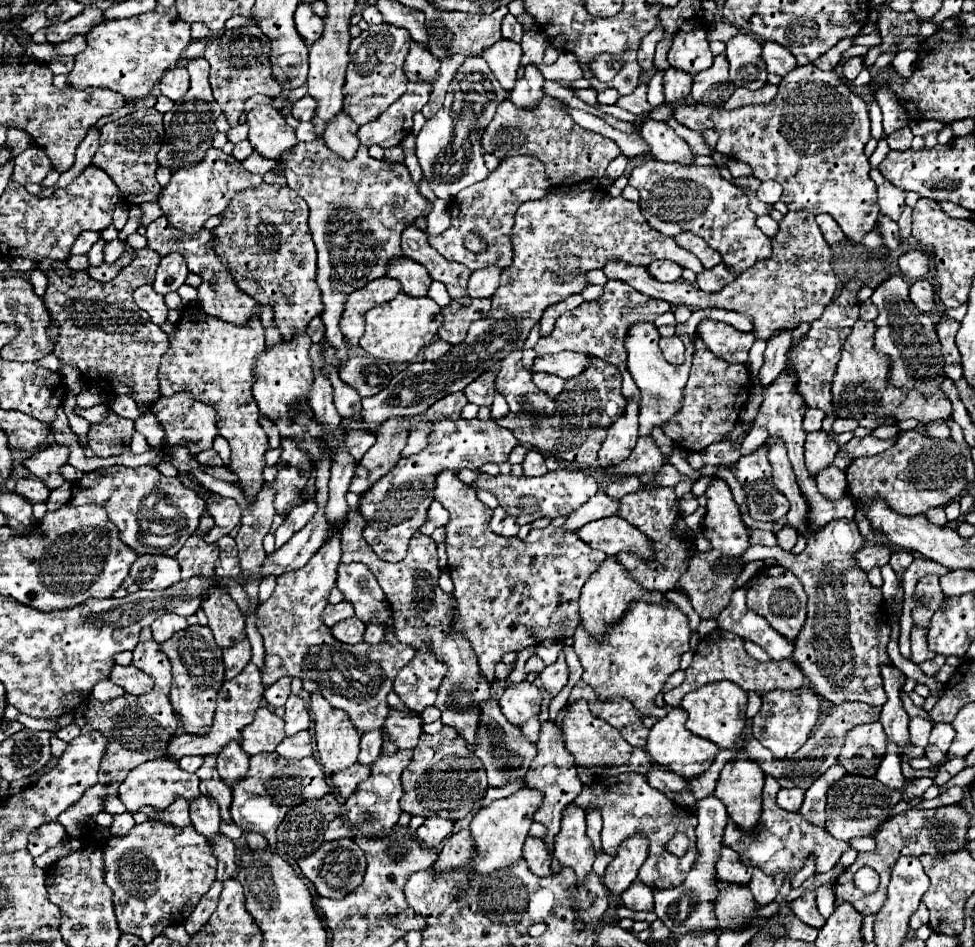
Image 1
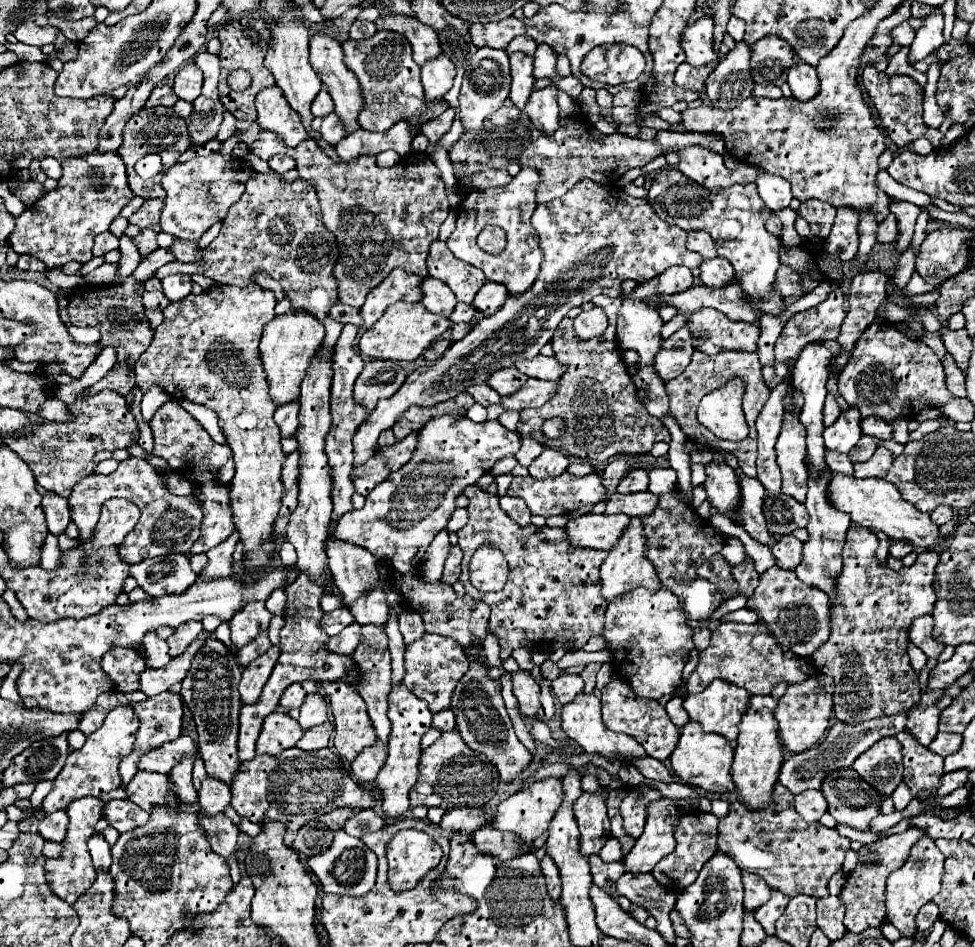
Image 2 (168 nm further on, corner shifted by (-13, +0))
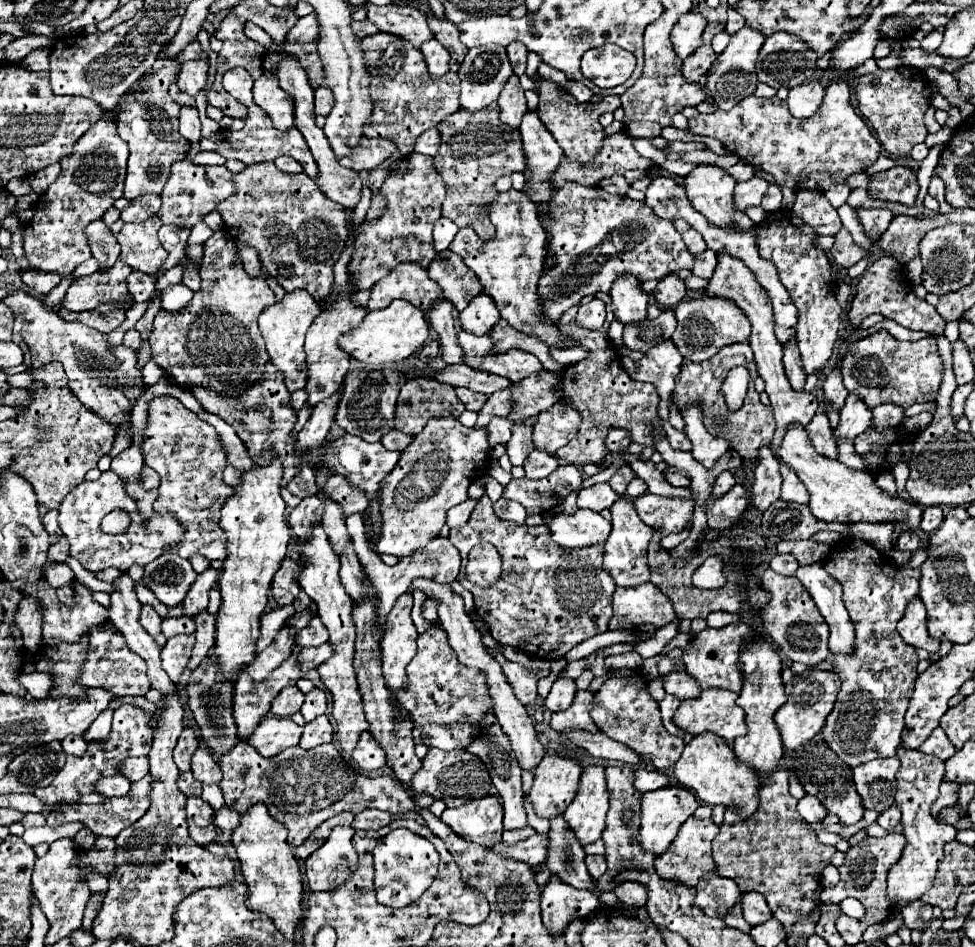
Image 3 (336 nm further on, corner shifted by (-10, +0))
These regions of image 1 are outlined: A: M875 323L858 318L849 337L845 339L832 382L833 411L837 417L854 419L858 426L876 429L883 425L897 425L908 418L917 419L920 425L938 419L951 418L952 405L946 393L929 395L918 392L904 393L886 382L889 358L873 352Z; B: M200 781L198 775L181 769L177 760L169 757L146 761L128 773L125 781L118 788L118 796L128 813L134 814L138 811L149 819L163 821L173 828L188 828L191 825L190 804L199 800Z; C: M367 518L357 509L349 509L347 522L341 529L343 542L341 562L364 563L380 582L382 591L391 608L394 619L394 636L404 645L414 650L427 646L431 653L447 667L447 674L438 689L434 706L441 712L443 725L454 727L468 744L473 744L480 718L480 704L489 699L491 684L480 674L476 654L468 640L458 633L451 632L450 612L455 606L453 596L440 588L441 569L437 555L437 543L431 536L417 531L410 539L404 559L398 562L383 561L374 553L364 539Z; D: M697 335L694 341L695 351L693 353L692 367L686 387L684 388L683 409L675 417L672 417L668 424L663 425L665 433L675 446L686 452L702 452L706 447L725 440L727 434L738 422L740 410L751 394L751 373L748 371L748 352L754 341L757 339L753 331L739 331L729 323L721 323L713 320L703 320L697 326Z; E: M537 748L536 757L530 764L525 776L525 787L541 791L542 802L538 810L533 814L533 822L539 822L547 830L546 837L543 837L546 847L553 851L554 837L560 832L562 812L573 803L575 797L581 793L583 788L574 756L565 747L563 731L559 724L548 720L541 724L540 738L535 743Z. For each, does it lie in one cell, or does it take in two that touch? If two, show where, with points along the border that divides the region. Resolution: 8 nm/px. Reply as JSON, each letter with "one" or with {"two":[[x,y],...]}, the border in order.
{"A":"one","B":{"two":[[189,804],[182,797],[177,797],[163,808],[143,806],[138,810]]},"C":"one","D":{"two":[[697,334],[702,338],[703,343],[721,359],[734,363],[743,362],[745,364]]},"E":"one"}

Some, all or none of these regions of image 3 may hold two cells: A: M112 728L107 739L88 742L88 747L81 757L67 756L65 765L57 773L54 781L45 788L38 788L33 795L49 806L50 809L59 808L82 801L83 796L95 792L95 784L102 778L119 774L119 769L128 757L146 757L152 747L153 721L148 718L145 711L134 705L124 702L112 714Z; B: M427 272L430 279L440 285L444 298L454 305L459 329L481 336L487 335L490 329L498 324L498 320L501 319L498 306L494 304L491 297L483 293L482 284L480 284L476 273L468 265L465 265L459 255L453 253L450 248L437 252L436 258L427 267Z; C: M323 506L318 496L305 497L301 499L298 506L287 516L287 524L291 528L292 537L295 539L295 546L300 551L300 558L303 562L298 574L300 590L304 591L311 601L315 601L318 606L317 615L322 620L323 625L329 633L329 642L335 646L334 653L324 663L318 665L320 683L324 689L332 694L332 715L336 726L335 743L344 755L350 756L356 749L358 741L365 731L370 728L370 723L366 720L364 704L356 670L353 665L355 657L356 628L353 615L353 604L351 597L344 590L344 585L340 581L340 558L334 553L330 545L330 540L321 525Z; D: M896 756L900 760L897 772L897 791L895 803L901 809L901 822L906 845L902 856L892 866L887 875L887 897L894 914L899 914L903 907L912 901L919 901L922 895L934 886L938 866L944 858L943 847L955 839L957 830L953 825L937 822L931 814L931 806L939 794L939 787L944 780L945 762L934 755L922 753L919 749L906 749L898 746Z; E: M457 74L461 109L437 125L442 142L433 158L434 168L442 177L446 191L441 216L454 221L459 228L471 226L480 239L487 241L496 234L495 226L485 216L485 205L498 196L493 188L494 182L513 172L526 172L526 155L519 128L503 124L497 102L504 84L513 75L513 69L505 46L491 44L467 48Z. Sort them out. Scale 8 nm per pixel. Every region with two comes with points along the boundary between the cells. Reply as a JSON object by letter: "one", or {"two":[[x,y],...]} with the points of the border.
{"A":"one","B":{"two":[[482,292],[478,293],[457,313]]},"C":{"two":[[320,523],[315,522],[310,527],[308,536],[295,539]]},"D":"one","E":{"two":[[496,102],[490,102],[484,108],[475,112],[470,112],[464,108],[461,109]]}}

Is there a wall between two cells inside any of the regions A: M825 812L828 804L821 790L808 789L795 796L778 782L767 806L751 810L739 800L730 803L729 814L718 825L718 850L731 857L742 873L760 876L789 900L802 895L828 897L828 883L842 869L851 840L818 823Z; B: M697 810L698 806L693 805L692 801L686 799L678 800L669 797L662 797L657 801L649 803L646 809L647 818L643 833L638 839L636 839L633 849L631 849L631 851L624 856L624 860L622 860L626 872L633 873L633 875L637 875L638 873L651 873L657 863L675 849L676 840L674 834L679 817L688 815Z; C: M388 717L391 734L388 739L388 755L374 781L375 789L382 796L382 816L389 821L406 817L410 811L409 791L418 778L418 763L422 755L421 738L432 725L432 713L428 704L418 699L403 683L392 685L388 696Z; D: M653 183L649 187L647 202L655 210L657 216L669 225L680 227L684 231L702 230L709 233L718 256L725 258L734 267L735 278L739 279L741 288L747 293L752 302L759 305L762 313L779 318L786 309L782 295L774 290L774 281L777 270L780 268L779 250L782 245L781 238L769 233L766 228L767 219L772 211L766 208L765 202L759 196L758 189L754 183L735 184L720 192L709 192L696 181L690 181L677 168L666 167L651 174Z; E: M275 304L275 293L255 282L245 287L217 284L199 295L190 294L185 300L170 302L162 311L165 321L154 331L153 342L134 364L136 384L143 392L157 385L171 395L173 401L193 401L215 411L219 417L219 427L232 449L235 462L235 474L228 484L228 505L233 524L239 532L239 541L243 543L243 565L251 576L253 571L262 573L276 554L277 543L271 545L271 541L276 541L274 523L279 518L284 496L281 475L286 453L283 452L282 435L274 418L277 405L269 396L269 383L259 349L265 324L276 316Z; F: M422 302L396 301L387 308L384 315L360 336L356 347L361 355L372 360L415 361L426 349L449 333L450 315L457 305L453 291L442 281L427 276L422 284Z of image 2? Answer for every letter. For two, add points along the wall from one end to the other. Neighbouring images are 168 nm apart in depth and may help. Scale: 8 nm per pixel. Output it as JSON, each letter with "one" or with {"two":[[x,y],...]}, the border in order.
{"A":{"two":[[796,796],[793,801],[796,812],[805,820],[817,822]]},"B":"one","C":"one","D":"one","E":"one","F":{"two":[[422,302],[431,312],[449,318]]}}

